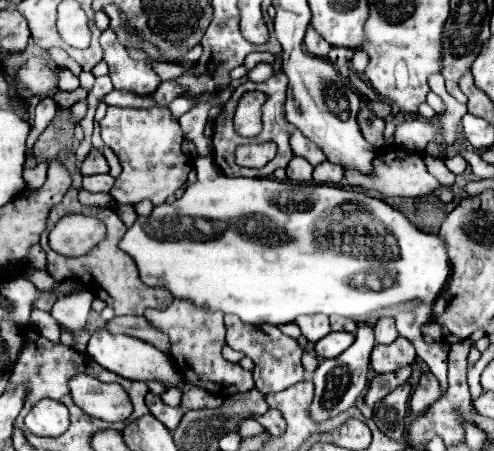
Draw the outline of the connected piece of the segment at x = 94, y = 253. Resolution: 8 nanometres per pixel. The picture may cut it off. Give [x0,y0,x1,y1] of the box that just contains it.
[47,190,173,316]

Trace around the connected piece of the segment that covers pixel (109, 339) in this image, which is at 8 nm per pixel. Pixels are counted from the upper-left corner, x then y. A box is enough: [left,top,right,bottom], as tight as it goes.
[89,330,181,388]

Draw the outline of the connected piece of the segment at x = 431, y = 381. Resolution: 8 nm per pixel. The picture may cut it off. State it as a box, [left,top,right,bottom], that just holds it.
[409,372,443,414]

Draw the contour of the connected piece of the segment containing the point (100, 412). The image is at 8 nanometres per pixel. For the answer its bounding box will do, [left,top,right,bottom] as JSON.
[69,374,133,420]

